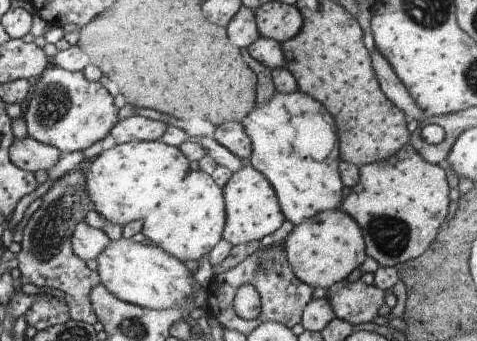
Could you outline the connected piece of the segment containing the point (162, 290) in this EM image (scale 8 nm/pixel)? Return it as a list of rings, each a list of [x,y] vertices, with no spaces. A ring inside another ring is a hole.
[[[123,235],[116,241],[109,241],[109,245],[99,253],[97,262],[101,284],[119,300],[154,310],[182,306],[186,314],[196,307],[188,268],[154,244],[133,242]]]

